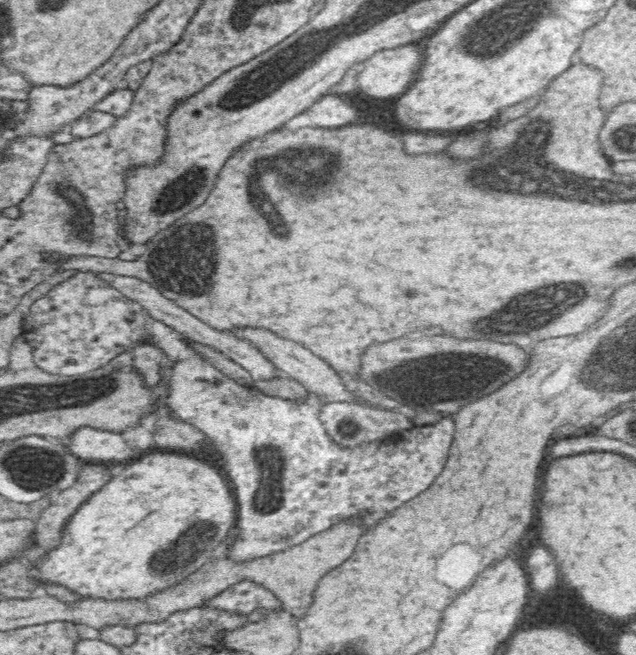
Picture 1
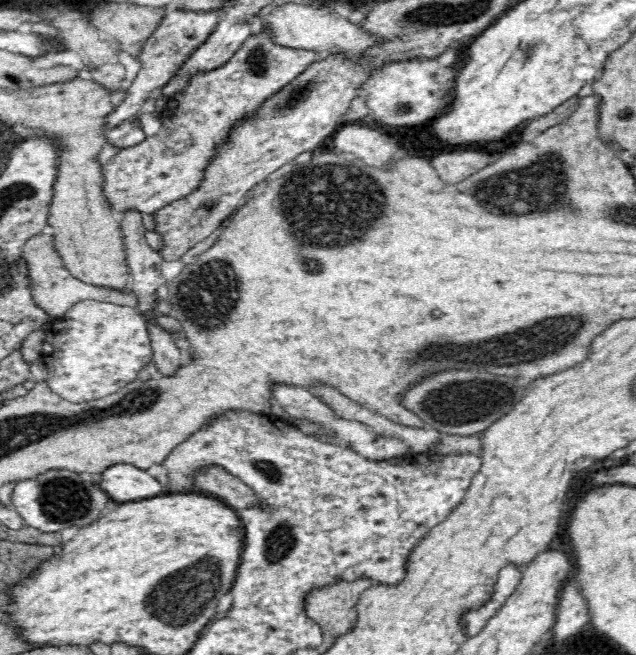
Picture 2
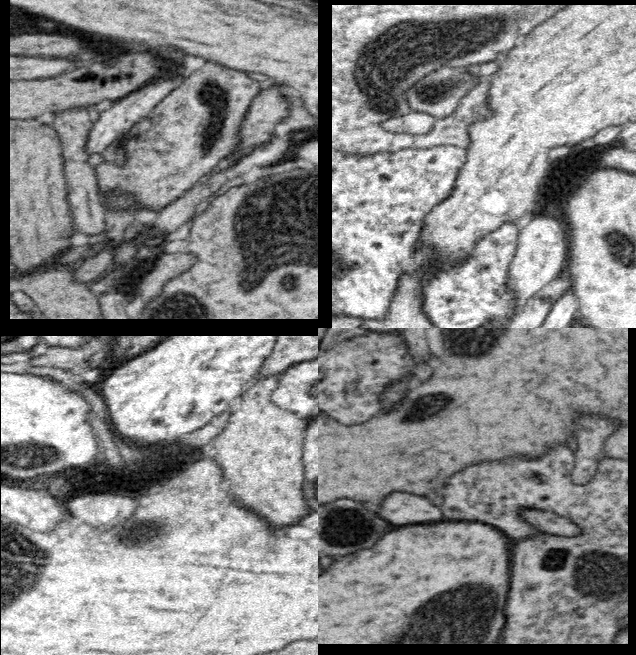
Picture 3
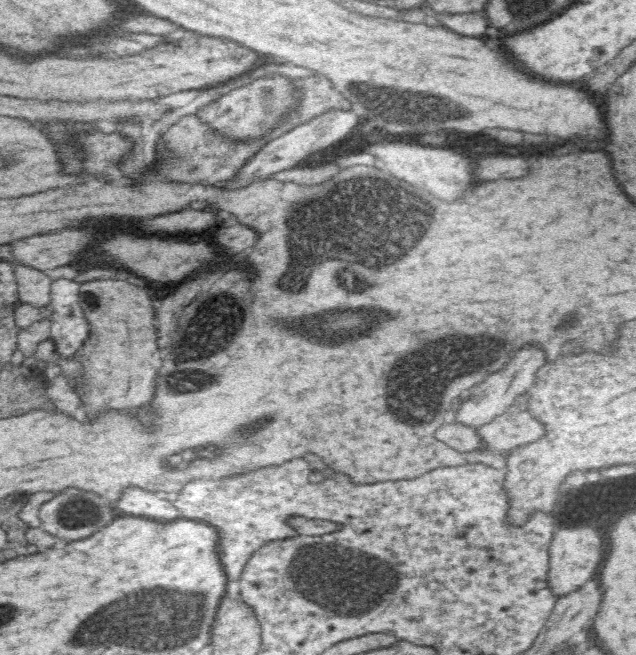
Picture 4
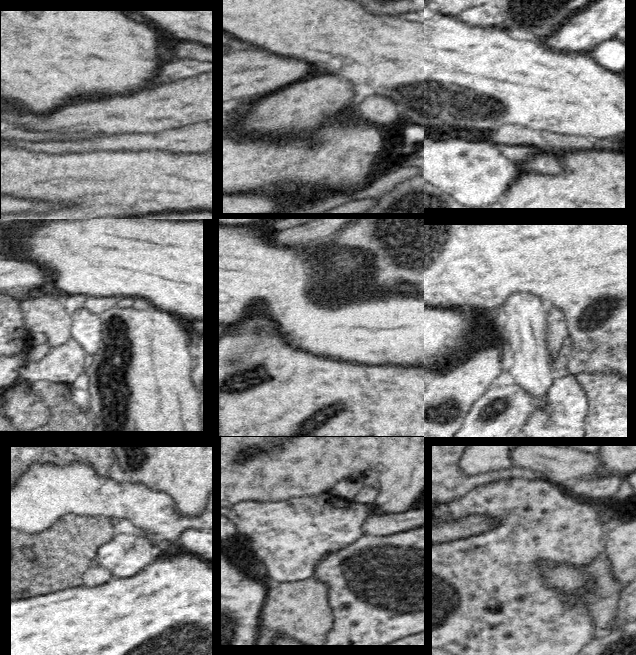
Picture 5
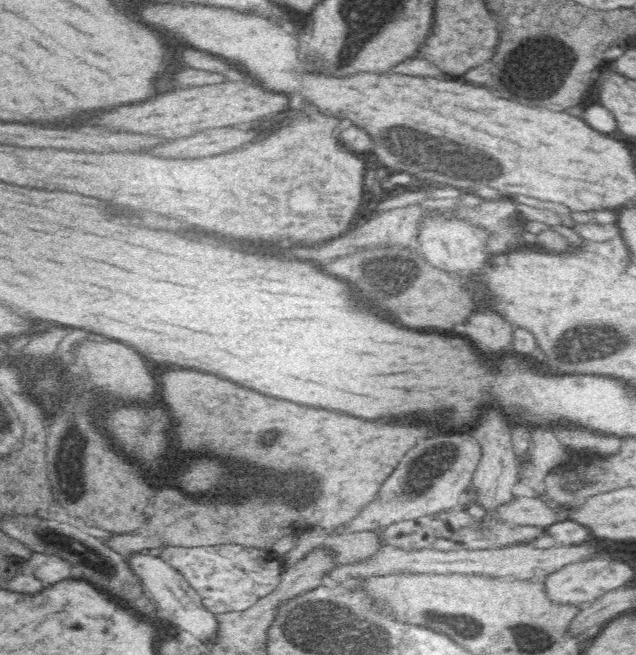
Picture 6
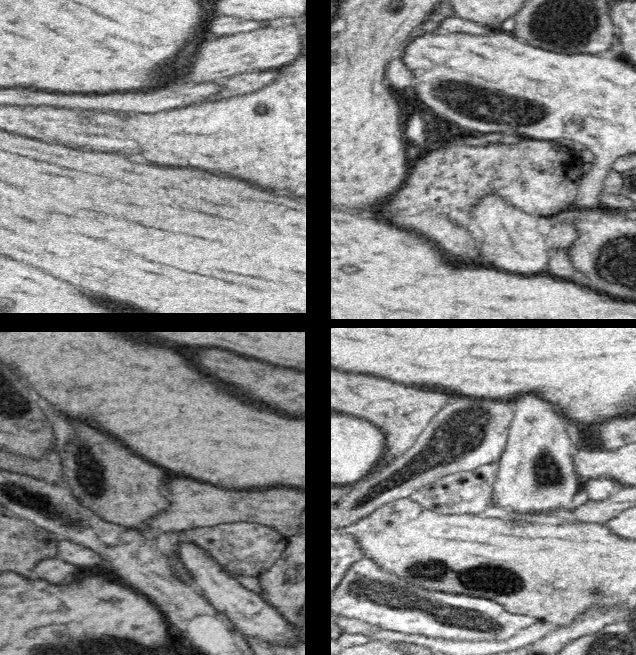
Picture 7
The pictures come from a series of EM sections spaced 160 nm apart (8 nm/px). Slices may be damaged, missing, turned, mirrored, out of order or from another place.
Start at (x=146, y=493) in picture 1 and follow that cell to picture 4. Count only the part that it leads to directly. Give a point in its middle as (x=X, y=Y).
(x=144, y=593)

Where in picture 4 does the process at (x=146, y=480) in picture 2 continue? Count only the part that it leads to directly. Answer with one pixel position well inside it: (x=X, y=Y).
(x=139, y=503)

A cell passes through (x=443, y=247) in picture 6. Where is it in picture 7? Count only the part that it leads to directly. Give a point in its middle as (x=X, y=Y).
(x=513, y=243)

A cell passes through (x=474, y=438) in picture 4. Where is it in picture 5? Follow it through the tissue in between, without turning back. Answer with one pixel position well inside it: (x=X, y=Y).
(x=560, y=463)

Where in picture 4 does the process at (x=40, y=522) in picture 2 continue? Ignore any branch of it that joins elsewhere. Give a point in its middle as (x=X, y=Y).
(x=74, y=514)

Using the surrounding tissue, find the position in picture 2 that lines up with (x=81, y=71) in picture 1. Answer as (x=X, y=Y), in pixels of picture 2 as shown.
(x=97, y=97)

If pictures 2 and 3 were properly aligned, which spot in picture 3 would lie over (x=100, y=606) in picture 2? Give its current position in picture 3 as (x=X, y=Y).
(x=380, y=624)

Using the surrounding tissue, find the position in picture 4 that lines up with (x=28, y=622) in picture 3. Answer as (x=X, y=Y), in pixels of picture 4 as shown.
(x=395, y=273)

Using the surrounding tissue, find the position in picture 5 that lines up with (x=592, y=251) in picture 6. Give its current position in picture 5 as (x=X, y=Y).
(x=619, y=184)

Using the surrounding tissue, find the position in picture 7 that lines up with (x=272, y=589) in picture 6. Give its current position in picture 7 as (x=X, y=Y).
(x=288, y=555)

